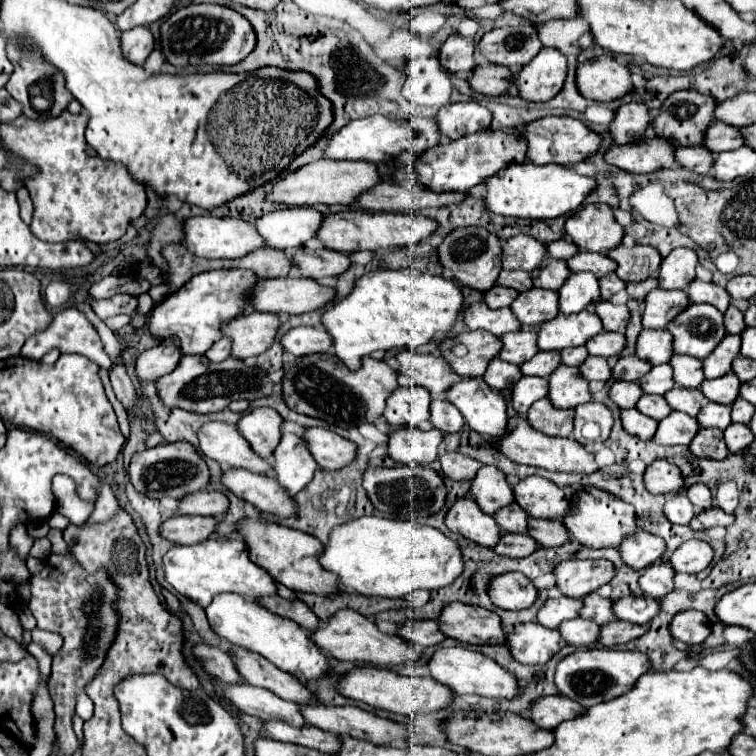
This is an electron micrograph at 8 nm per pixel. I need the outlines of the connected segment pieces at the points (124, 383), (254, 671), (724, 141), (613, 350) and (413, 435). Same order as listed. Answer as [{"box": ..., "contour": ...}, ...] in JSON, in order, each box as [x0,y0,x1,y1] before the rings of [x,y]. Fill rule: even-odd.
[{"box":[109,365,135,411],"contour":[[[113,365],[113,369],[109,371],[109,377],[111,377],[111,385],[113,385],[113,391],[117,395],[117,399],[123,403],[123,407],[127,411],[131,411],[133,407],[133,401],[135,401],[135,387],[125,371],[125,365]]]},{"box":[229,647,313,703],"contour":[[[229,647],[229,653],[233,657],[237,673],[245,683],[269,689],[285,701],[293,701],[293,703],[313,701],[313,695],[305,685],[301,685],[291,673],[277,669],[259,653],[247,651],[243,647]]]},{"box":[703,123,743,153],"contour":[[[711,123],[703,135],[703,147],[707,147],[711,153],[731,151],[741,145],[743,145],[741,133],[725,123]]]},{"box":[585,333,625,357],"contour":[[[599,333],[597,337],[589,339],[585,343],[589,355],[599,355],[599,357],[613,357],[617,355],[625,345],[625,335],[623,333]]]},{"box":[387,429,443,465],"contour":[[[397,429],[389,433],[387,453],[393,461],[405,465],[429,465],[437,459],[441,443],[443,433],[439,429]]]}]

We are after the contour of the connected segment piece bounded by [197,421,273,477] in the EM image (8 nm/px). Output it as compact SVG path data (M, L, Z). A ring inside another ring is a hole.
M209 421L199 427L199 449L203 455L215 459L221 467L245 467L249 471L267 473L273 477L271 463L257 457L249 443L237 433L235 425L227 425L221 421Z

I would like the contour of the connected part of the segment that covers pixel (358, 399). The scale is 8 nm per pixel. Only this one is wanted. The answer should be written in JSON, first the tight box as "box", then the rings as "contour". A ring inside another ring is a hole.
{"box":[283,355,399,429],"contour":[[[305,355],[293,363],[285,363],[283,369],[283,399],[289,409],[345,429],[357,427],[359,423],[373,423],[381,417],[387,397],[399,387],[397,373],[385,361],[371,357],[363,357],[357,371],[341,365],[335,355]]]}

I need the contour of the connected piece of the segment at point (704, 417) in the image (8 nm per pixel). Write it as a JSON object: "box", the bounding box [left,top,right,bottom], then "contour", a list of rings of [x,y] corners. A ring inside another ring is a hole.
{"box":[697,403,731,429],"contour":[[[707,403],[701,407],[697,421],[701,427],[717,427],[717,429],[725,429],[731,423],[731,413],[729,413],[731,405],[717,405],[717,403]]]}

